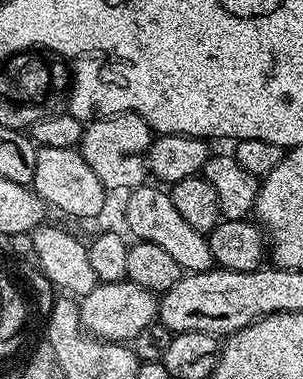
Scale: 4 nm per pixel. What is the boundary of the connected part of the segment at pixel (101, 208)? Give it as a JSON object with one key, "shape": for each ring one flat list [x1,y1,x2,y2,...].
{"shape":[[38,147,35,153,35,177,32,181,34,193,50,208,62,211,73,219,97,219,105,211,107,192,103,181,95,177,91,165,83,161,77,147,53,149]]}

